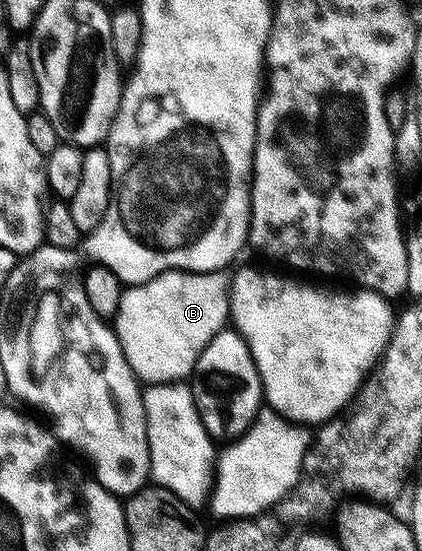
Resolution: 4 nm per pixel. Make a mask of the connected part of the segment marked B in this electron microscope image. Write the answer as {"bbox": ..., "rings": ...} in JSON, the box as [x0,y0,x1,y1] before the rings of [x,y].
{"bbox":[114,270,230,384],"rings":[[[168,270],[165,274],[159,274],[157,278],[150,279],[149,282],[143,282],[140,286],[128,286],[120,291],[120,307],[114,319],[114,329],[116,338],[120,342],[120,346],[124,349],[124,355],[132,370],[136,373],[137,379],[141,383],[151,384],[159,382],[179,382],[187,379],[192,371],[196,368],[198,356],[206,348],[206,344],[210,344],[210,340],[214,340],[214,336],[220,330],[225,329],[228,317],[228,287],[230,278],[224,270],[211,270],[210,272],[202,272],[201,274],[193,274],[191,270]]]}

